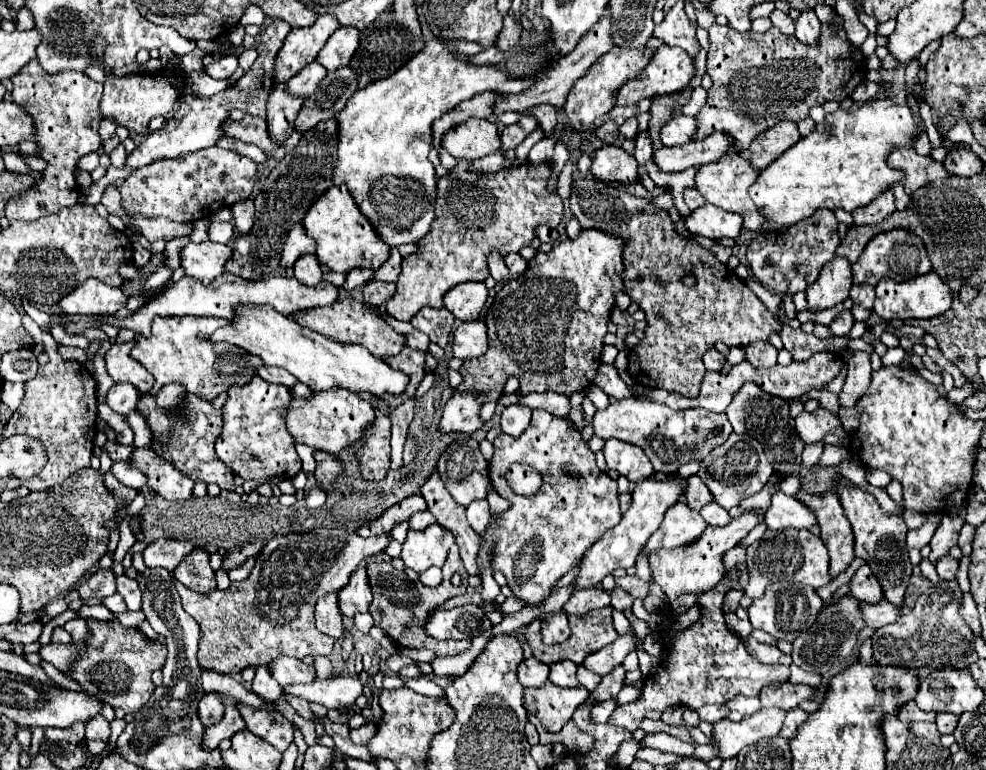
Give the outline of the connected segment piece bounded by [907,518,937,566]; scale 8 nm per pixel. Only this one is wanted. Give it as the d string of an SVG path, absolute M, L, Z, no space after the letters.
M931 518L931 522L925 522L921 528L909 530L909 534L907 534L907 550L909 550L913 566L917 566L921 562L921 548L931 542L931 536L933 536L935 528L937 528L937 524Z

